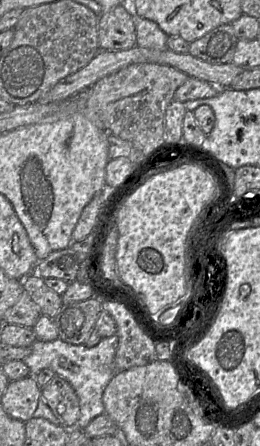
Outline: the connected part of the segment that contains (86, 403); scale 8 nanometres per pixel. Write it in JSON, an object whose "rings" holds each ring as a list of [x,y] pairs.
{"rings":[[[117,335],[101,338],[94,347],[84,344],[69,344],[60,338],[54,341],[36,340],[31,345],[31,353],[23,361],[30,370],[30,375],[37,375],[42,369],[48,368],[56,375],[67,380],[79,398],[80,417],[76,427],[71,429],[84,430],[89,423],[101,414],[105,414],[103,392],[115,375],[115,353],[118,348]]]}

